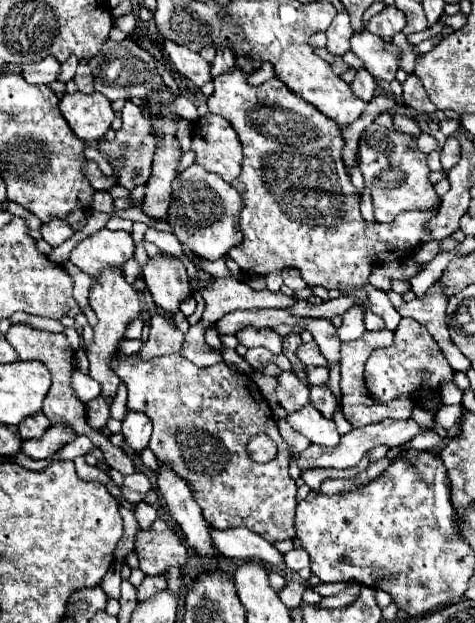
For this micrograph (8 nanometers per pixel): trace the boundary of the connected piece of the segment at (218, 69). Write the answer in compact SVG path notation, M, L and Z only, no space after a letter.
M222 49L220 53L216 53L216 59L212 63L212 79L216 79L218 75L224 75L228 71L232 71L234 65L236 65L236 59L226 49Z

